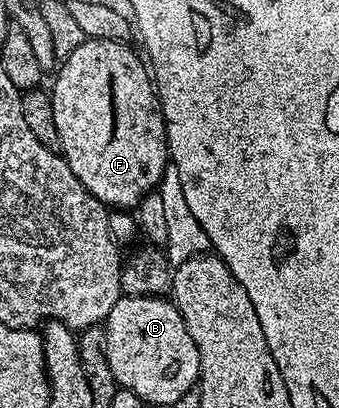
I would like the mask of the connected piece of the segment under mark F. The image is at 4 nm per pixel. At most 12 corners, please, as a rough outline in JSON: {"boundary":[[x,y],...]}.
{"boundary":[[84,38],[50,88],[63,160],[111,209],[169,164],[152,72]]}

